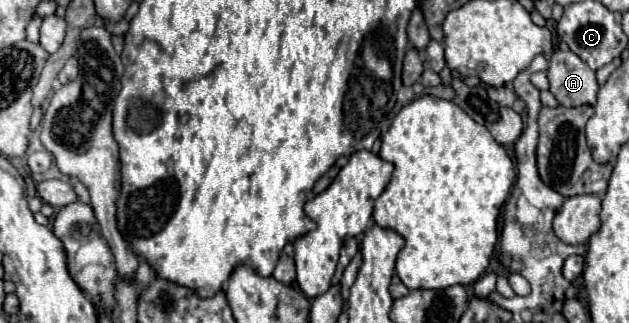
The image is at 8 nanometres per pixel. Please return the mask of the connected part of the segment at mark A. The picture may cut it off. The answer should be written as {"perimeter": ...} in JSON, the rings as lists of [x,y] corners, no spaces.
{"perimeter":[[[557,49],[549,59],[547,69],[549,91],[563,107],[593,105],[599,85],[591,71],[575,53]]]}

